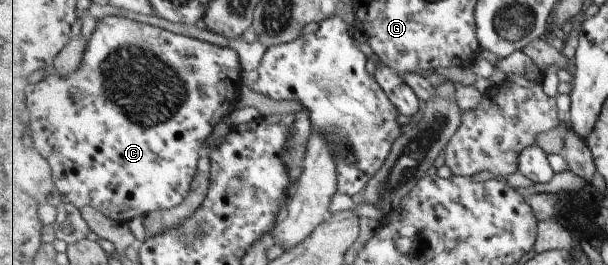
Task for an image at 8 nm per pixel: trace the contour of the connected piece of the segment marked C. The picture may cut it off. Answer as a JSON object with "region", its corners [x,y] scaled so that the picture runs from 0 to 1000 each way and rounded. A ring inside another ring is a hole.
{"region":[[[171,60],[160,79],[156,113],[143,162],[143,189],[138,200],[133,249],[112,291],[102,291],[90,272],[79,272],[61,294],[41,302],[48,332],[43,389],[49,419],[49,479],[53,479],[53,517],[56,517],[56,555],[59,570],[76,596],[86,630],[89,691],[109,758],[120,766],[125,785],[155,781],[186,834],[194,842],[214,842],[217,826],[230,819],[237,830],[252,815],[257,796],[283,789],[293,781],[317,709],[317,683],[327,649],[326,600],[329,566],[342,509],[352,494],[352,479],[365,460],[383,411],[391,400],[391,351],[398,328],[401,272],[395,208],[373,177],[362,177],[339,155],[329,155],[306,132],[289,132],[283,117],[263,109],[245,91],[230,87],[209,72],[207,64]]]}

